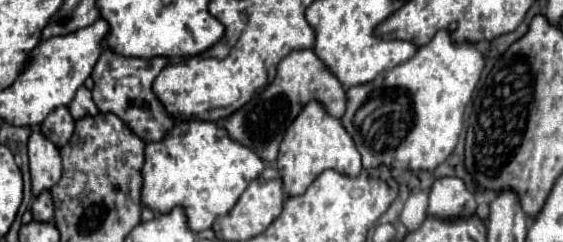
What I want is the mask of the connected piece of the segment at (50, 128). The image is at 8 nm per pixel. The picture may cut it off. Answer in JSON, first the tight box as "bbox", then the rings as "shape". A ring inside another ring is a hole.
{"bbox":[40,107,76,147],"shape":[[[58,107],[42,121],[40,131],[44,131],[44,135],[48,135],[48,139],[52,139],[58,147],[64,147],[64,143],[68,143],[68,139],[72,137],[74,123],[76,121],[70,115],[70,109]]]}

